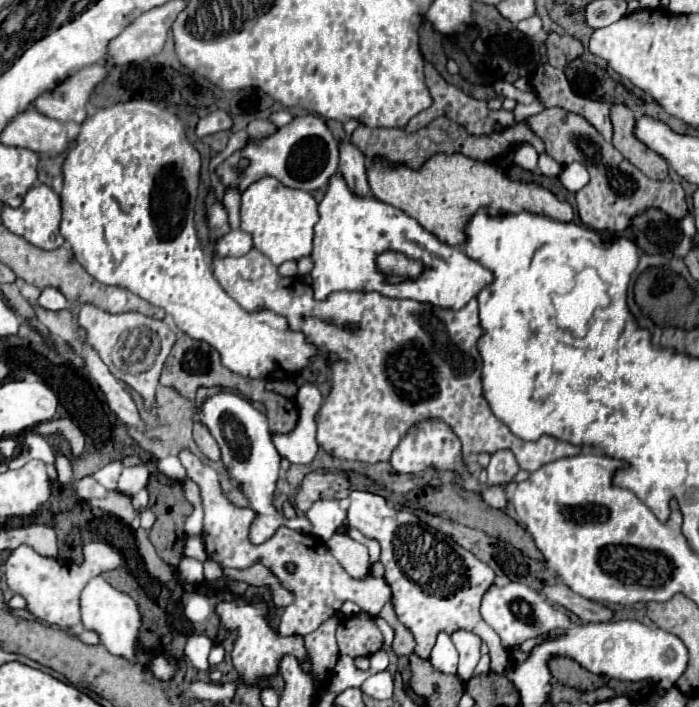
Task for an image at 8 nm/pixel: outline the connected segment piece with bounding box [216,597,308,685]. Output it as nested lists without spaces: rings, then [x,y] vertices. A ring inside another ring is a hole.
[[[252,599],[252,601],[224,601],[224,603],[218,603],[216,607],[216,613],[220,615],[220,621],[226,629],[236,629],[238,631],[238,637],[236,637],[236,643],[234,643],[234,649],[232,649],[232,663],[236,667],[236,671],[242,675],[242,681],[252,685],[260,679],[264,679],[266,675],[272,675],[276,669],[278,669],[278,663],[280,663],[280,657],[286,655],[286,653],[292,653],[296,655],[304,667],[308,669],[308,663],[306,663],[306,653],[304,653],[304,647],[302,647],[302,637],[282,637],[278,635],[272,627],[270,627],[270,619],[268,619],[268,605],[262,601],[262,599]]]

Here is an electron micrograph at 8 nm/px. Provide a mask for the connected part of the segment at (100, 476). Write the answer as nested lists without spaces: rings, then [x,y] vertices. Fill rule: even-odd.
[[[112,461],[108,463],[104,469],[100,469],[98,473],[94,473],[92,477],[104,485],[106,489],[116,489],[116,481],[120,477],[120,471],[122,471],[122,461]]]

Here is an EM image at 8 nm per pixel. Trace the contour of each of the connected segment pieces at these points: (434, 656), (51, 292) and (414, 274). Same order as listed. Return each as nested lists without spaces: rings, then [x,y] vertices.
[[[438,635],[438,641],[430,653],[430,663],[442,673],[456,673],[458,651],[448,635]]]
[[[44,289],[38,299],[38,305],[52,309],[52,311],[58,311],[58,309],[66,309],[68,301],[64,299],[64,295],[58,289]]]
[[[384,251],[376,257],[376,269],[388,277],[388,283],[396,285],[408,279],[418,279],[424,271],[424,263],[416,259],[408,259],[402,253]]]

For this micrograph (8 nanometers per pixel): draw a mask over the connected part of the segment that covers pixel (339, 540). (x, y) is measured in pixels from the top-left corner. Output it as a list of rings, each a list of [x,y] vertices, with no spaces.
[[[332,535],[332,539],[326,543],[332,555],[340,561],[340,565],[348,571],[350,577],[354,579],[364,579],[368,577],[370,563],[368,563],[368,551],[362,543],[350,539],[348,535]]]

